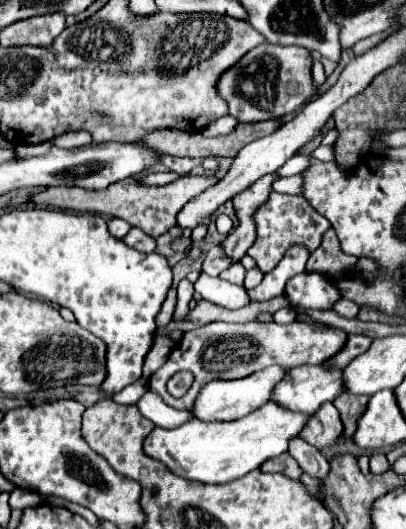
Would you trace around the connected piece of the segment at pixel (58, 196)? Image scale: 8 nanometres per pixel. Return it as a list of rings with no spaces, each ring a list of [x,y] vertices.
[[[187,174],[167,186],[145,186],[137,178],[115,182],[103,190],[85,190],[79,186],[51,186],[39,194],[33,194],[29,202],[35,206],[45,206],[45,208],[61,208],[61,210],[71,210],[71,212],[81,212],[81,214],[91,212],[91,214],[101,214],[101,216],[111,216],[111,218],[123,218],[131,226],[137,226],[143,232],[147,232],[151,238],[159,238],[163,232],[167,232],[169,228],[177,224],[177,214],[189,200],[193,200],[207,188],[215,186],[217,182],[219,180],[215,176]]]

